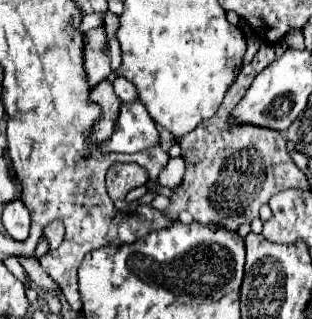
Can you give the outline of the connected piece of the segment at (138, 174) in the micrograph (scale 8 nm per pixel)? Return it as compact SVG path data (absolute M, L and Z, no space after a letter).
M111 164L111 168L107 170L107 194L111 196L111 200L125 200L127 192L143 186L149 180L145 168L141 168L139 164Z

